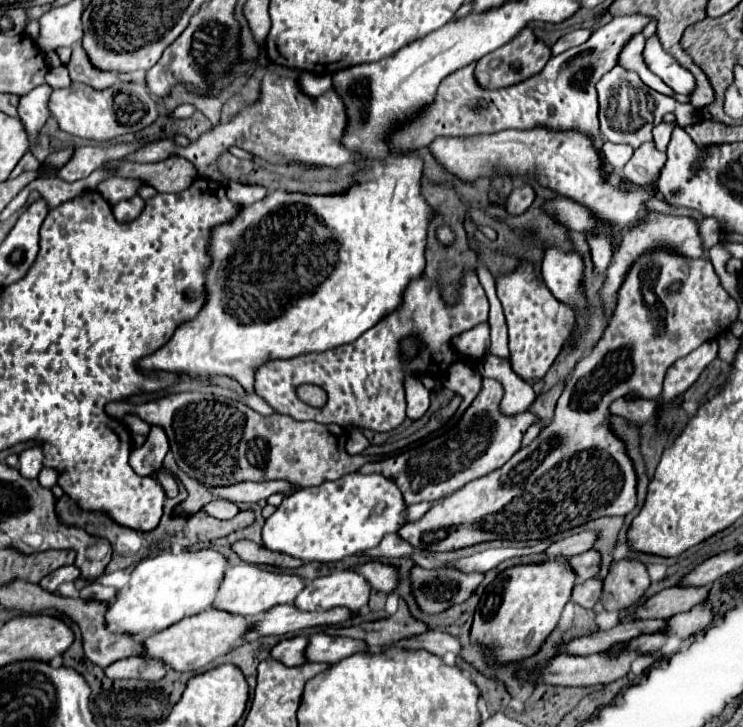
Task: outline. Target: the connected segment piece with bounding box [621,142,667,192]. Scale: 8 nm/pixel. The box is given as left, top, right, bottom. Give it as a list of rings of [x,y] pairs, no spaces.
[[[653,142],[641,146],[635,150],[633,158],[623,168],[623,178],[629,180],[635,186],[643,186],[643,190],[655,190],[655,184],[659,180],[661,168],[665,164],[667,156],[655,148]]]

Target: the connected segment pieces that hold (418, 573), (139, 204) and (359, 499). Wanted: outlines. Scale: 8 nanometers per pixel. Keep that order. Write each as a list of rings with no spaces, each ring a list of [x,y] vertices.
[[[413,568],[415,598],[425,612],[441,612],[453,604],[465,602],[481,584],[483,574],[463,574],[459,570]]]
[[[135,196],[129,200],[121,200],[113,206],[113,216],[117,218],[117,222],[131,222],[135,216],[139,216],[143,212],[145,200]]]
[[[353,472],[319,486],[299,488],[295,494],[283,498],[281,506],[273,512],[273,516],[267,518],[263,526],[263,546],[305,562],[337,562],[379,546],[385,534],[397,534],[403,524],[407,524],[407,504],[403,502],[399,486],[395,486],[395,482],[383,478],[381,474]]]

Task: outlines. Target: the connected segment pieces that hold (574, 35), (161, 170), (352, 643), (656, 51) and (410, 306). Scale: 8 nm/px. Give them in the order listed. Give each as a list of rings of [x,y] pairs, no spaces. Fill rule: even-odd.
[[[573,30],[573,32],[569,32],[569,34],[561,36],[561,38],[551,46],[553,56],[555,56],[555,54],[565,52],[567,48],[573,48],[573,46],[577,46],[577,44],[583,44],[589,36],[591,36],[591,32],[589,32],[589,30]]]
[[[171,156],[157,164],[131,164],[119,166],[119,176],[141,178],[159,192],[181,192],[191,186],[197,177],[197,170],[191,162],[181,156]]]
[[[315,634],[307,646],[307,662],[327,662],[337,664],[339,660],[365,650],[365,642],[351,638],[335,638],[327,634]]]
[[[653,34],[643,52],[647,68],[657,74],[669,88],[673,88],[679,94],[689,95],[695,87],[695,78],[691,76],[673,56],[669,56],[663,50],[663,44],[659,42],[657,34]]]
[[[467,272],[463,278],[461,298],[455,306],[445,306],[439,296],[437,284],[419,278],[409,284],[401,310],[391,312],[375,328],[363,334],[363,344],[339,346],[321,354],[303,354],[289,360],[269,360],[255,372],[255,394],[259,394],[275,412],[287,414],[295,420],[315,420],[321,424],[359,426],[377,432],[397,428],[405,420],[405,390],[403,376],[407,364],[399,362],[399,340],[417,332],[423,342],[421,354],[415,362],[409,362],[409,372],[443,374],[451,360],[457,360],[457,352],[451,346],[451,336],[457,336],[487,320],[489,302],[475,272]],[[429,358],[429,362],[425,362]],[[299,384],[317,384],[329,398],[323,408],[303,404],[295,388]]]

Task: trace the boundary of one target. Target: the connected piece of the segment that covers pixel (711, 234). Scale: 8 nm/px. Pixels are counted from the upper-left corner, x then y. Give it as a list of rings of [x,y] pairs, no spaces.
[[[703,218],[699,222],[699,234],[701,234],[701,242],[703,242],[705,250],[715,246],[719,242],[719,224],[717,224],[717,220],[715,218]]]

